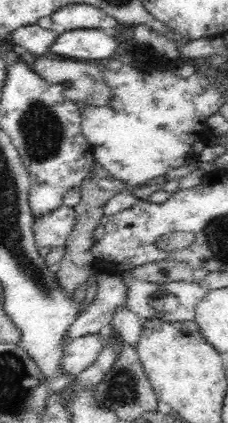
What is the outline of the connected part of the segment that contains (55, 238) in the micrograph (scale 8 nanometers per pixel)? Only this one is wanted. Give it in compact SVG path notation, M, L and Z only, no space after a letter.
M62 206L33 224L35 242L38 248L60 248L71 236L76 225L75 208Z

